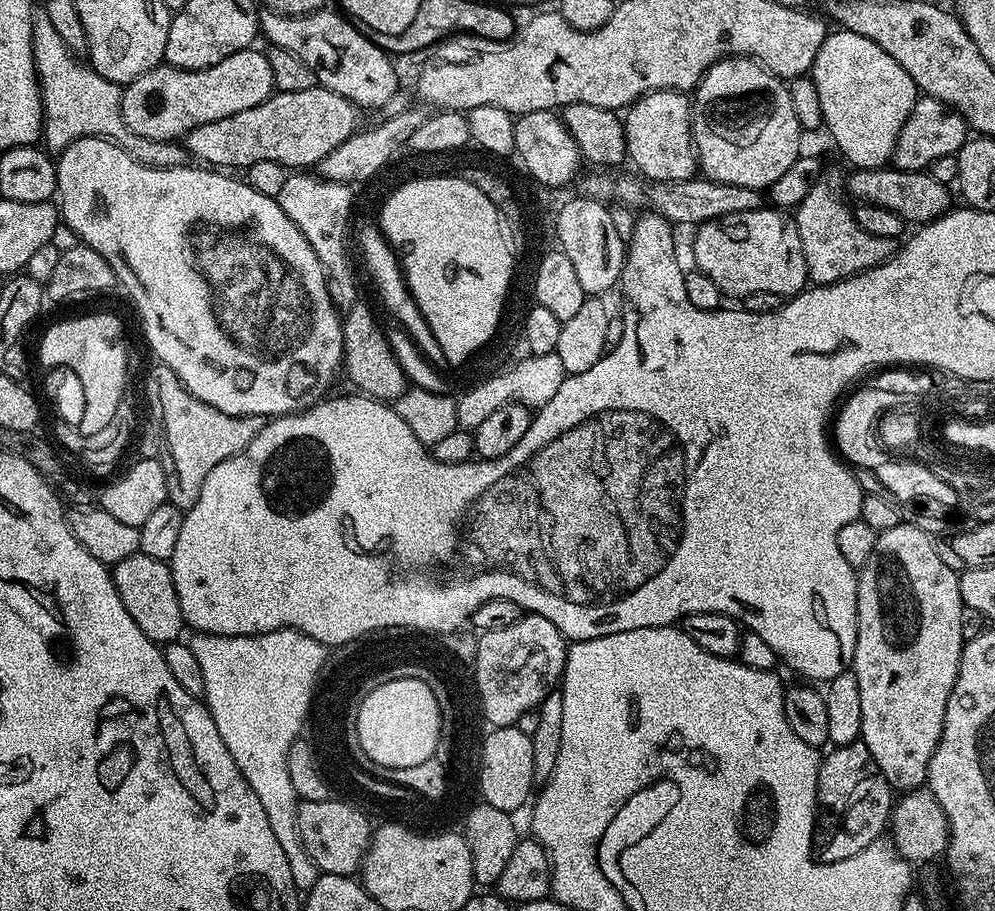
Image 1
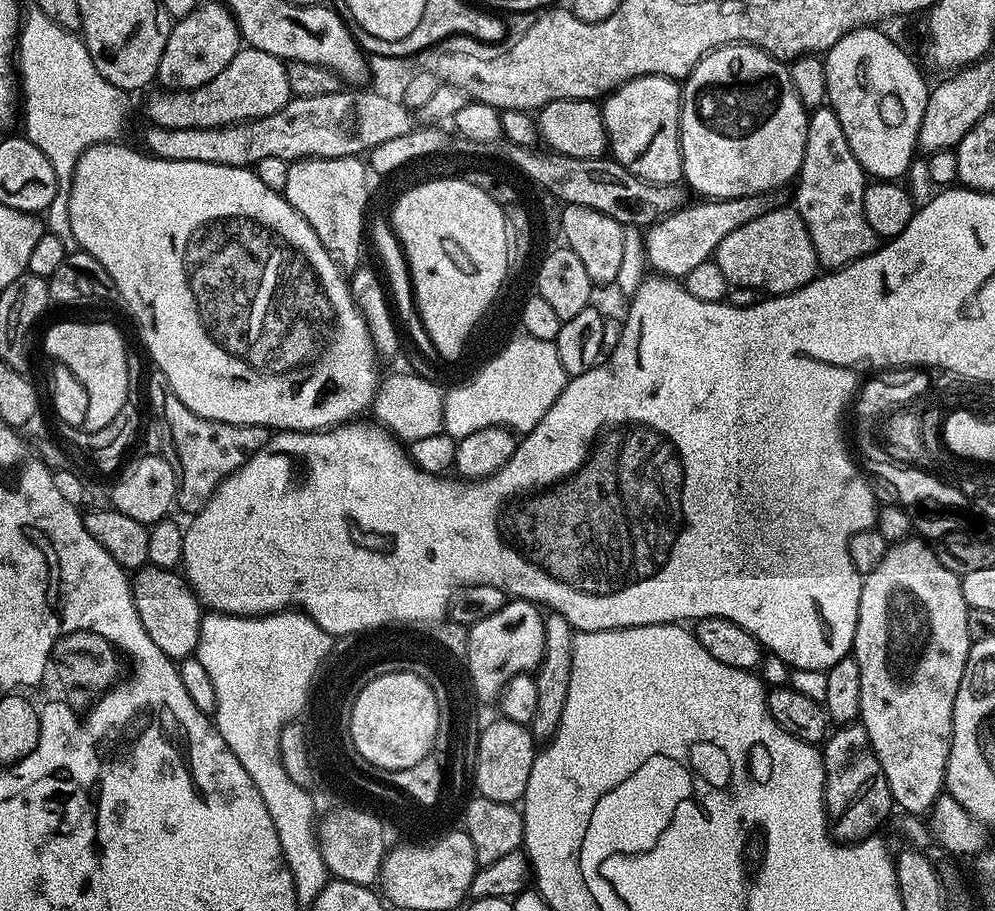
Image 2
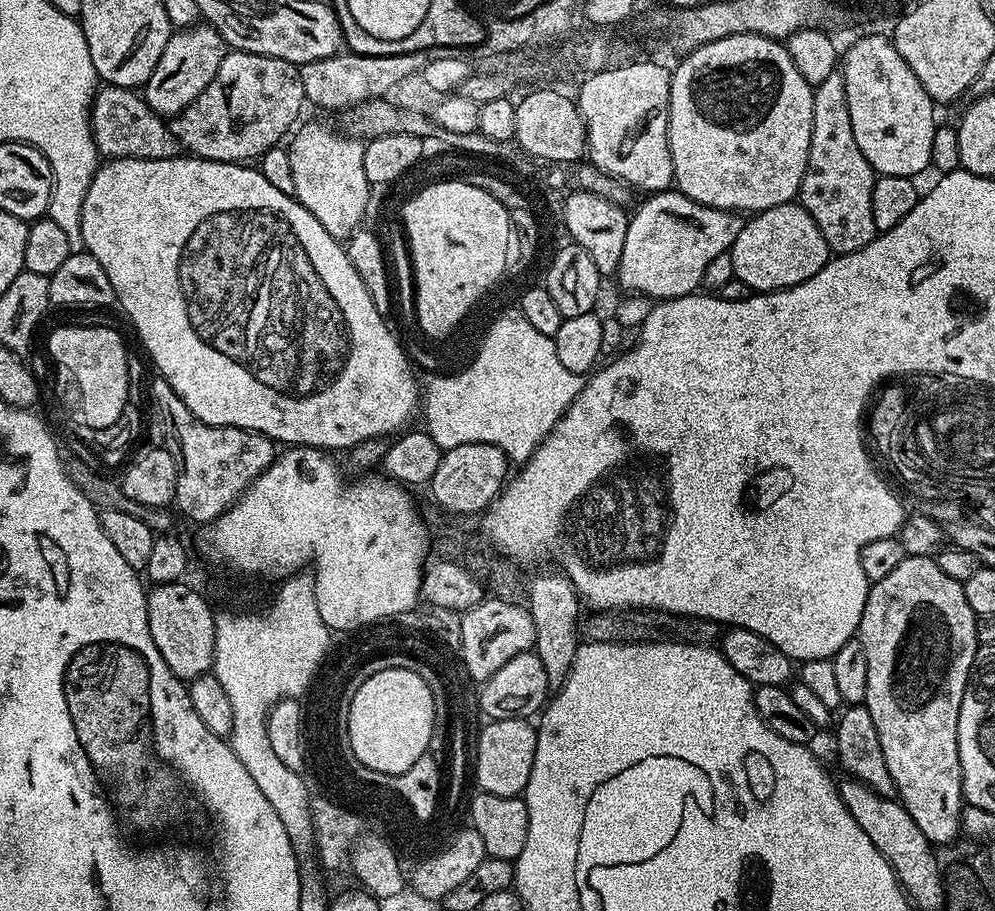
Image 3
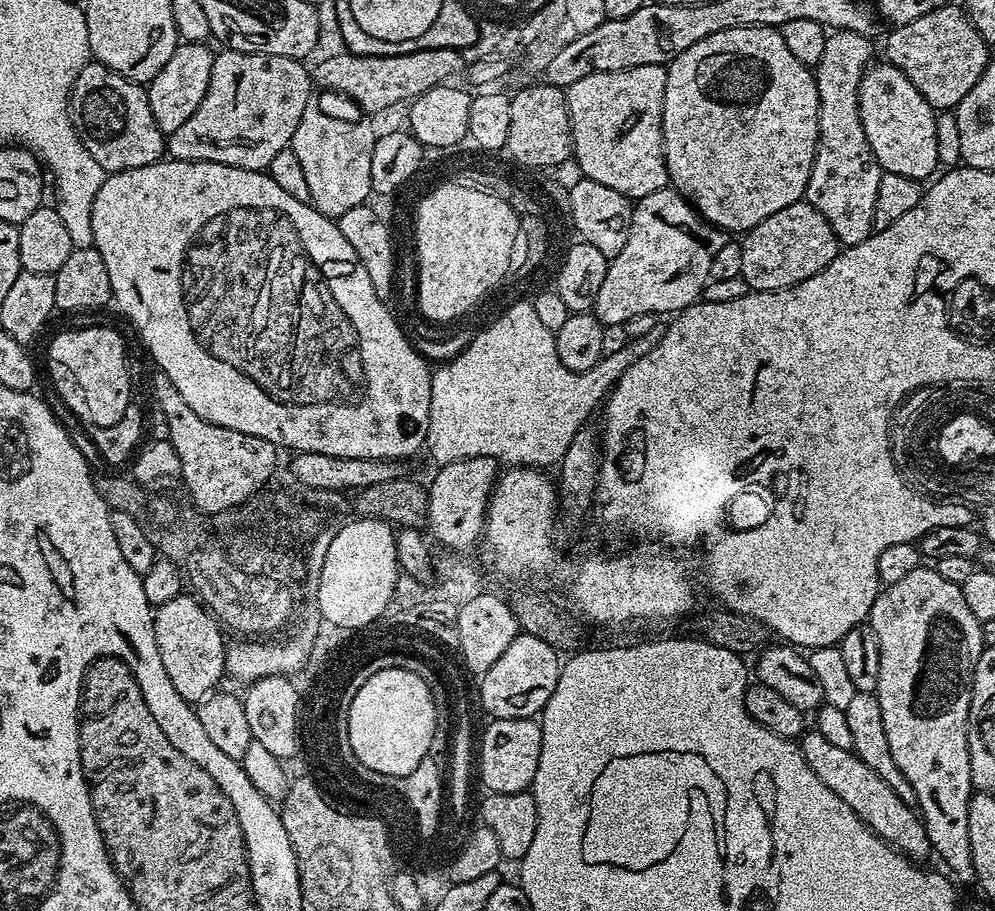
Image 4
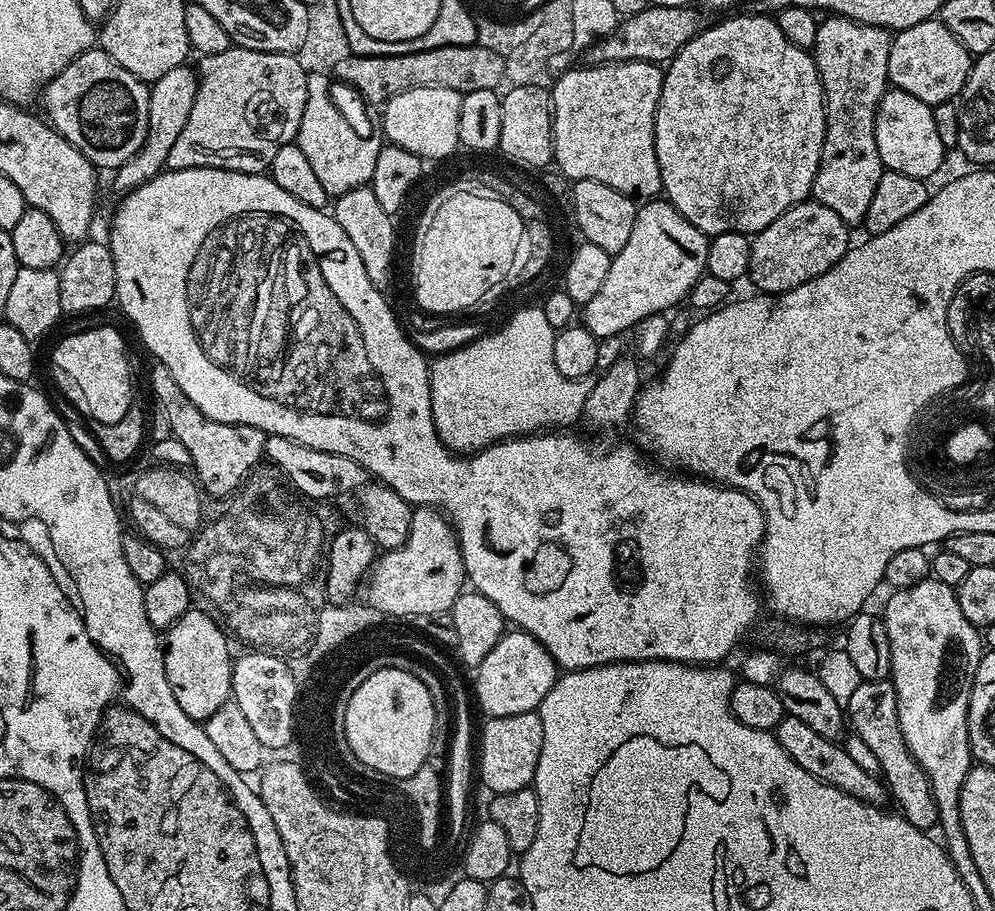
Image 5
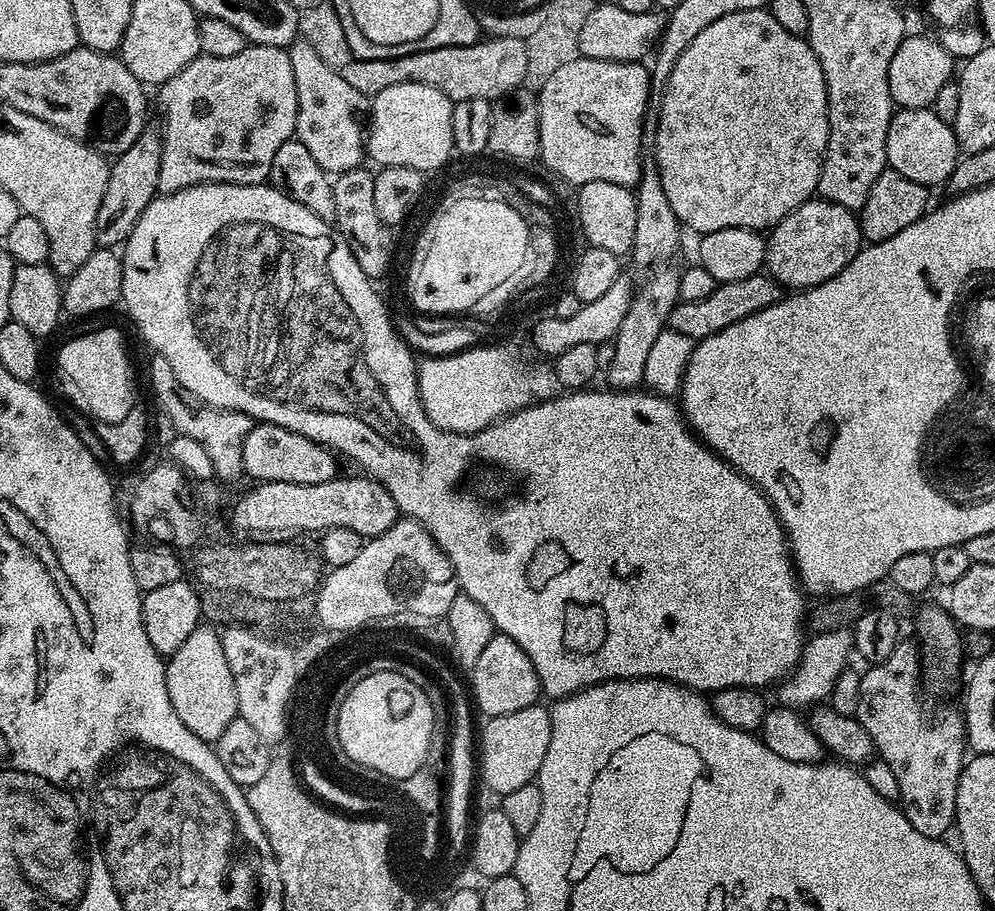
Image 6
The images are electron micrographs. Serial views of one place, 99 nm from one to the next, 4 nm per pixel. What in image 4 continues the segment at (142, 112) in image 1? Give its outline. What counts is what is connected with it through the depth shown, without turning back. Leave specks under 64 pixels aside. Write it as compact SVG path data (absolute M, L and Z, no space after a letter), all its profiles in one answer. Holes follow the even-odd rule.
M220 50L210 70L206 98L198 110L170 133L166 152L174 160L218 162L251 172L263 172L274 162L274 154L289 147L302 110L313 99L314 85L309 69L299 60L266 56L263 52Z

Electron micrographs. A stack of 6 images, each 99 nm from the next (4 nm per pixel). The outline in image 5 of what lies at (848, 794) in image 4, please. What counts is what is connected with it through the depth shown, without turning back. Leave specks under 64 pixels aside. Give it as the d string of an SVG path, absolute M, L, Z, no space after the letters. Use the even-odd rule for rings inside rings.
M784 715L782 722L778 722L774 735L782 750L786 750L786 754L790 754L790 758L798 762L802 770L806 770L806 774L814 774L814 778L824 784L841 788L843 792L863 800L865 804L880 806L885 803L884 799L889 799L890 793L879 775L862 770L862 767L850 758L843 743L822 738L822 734L818 734L818 730L810 730L810 726L802 722L802 718Z

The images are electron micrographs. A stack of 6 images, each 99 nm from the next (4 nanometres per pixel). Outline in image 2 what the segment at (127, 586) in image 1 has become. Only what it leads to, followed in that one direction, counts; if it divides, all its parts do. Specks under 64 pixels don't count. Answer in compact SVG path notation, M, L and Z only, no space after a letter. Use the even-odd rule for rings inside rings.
M145 566L131 577L131 581L138 618L142 618L146 634L154 638L154 646L158 646L158 650L162 650L162 654L166 654L173 662L193 655L198 646L202 605L187 579L171 568Z

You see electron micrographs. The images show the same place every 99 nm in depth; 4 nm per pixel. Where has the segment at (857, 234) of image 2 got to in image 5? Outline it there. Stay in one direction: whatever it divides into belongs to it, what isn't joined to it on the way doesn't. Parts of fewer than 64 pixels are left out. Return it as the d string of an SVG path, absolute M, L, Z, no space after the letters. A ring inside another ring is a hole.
M835 14L820 20L818 38L811 48L812 59L822 82L824 91L824 141L822 142L822 158L818 162L818 174L814 178L811 199L822 206L830 206L842 222L849 226L863 225L866 209L874 199L874 190L878 187L878 178L886 171L882 158L878 154L878 142L874 138L874 122L878 102L888 91L888 63L890 62L890 46L893 33L886 28L859 24L848 20L845 16Z

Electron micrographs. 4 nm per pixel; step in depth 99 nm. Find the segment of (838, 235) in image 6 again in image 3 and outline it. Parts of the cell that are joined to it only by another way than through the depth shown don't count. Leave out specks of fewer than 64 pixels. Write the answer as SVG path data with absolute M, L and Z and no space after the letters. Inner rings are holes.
M799 202L774 206L765 212L757 212L745 223L742 234L734 238L730 255L734 262L734 277L752 288L753 293L763 294L776 292L779 288L798 286L806 282L806 278L814 278L822 266L826 266L830 259L828 243L822 238L822 230L818 230L818 222L810 218L810 214Z

